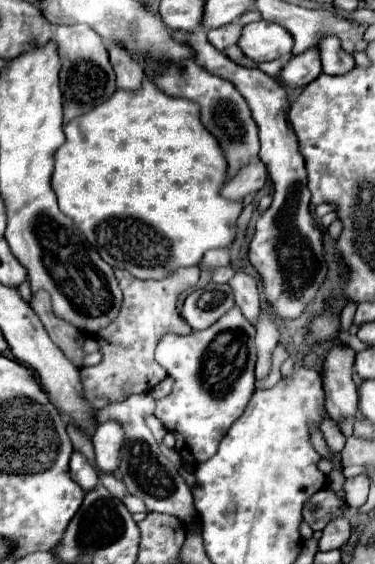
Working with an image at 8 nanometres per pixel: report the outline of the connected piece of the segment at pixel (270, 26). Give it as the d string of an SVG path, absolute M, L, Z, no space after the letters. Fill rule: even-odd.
M268 21L248 23L238 39L238 47L242 49L242 53L256 63L288 55L292 51L292 45L292 35L284 27Z

